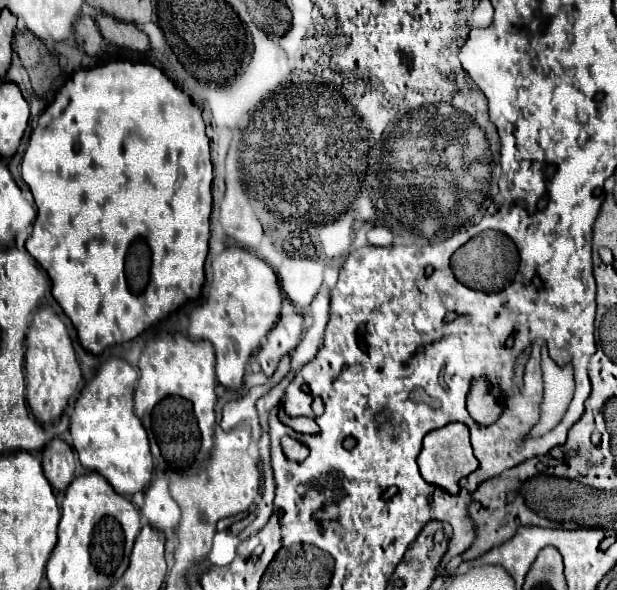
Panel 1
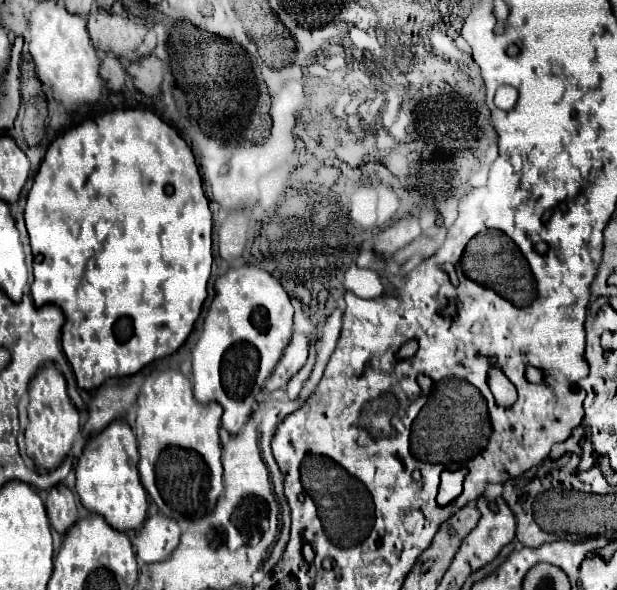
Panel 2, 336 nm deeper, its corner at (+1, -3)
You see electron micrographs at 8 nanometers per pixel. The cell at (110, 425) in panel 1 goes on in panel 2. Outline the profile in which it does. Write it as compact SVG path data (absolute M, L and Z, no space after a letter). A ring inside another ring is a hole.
M115 420L103 432L99 432L97 436L93 436L89 440L89 444L85 446L85 450L83 450L83 454L81 454L79 462L77 462L75 476L77 476L75 490L79 494L81 504L89 512L103 516L107 520L107 524L111 528L119 530L119 532L141 528L141 524L143 524L143 520L147 516L147 492L143 490L143 484L139 480L139 474L137 474L137 440L135 440L133 430L125 424L125 420Z

